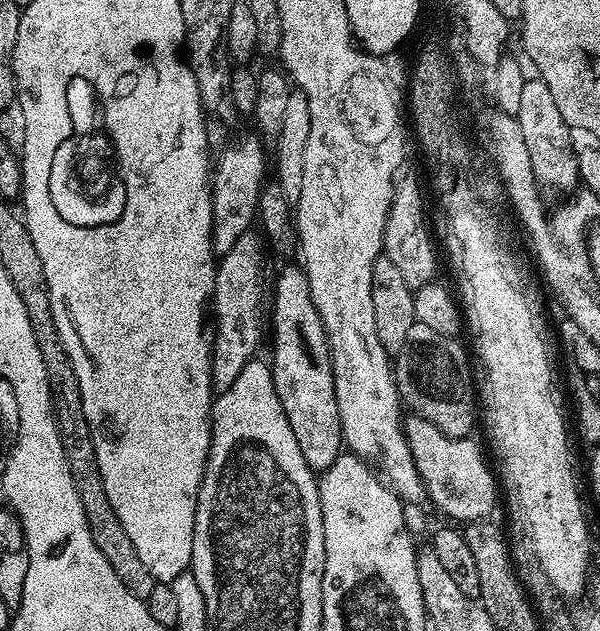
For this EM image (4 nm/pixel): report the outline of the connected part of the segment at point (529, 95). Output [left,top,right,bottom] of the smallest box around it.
[519,79,580,193]

